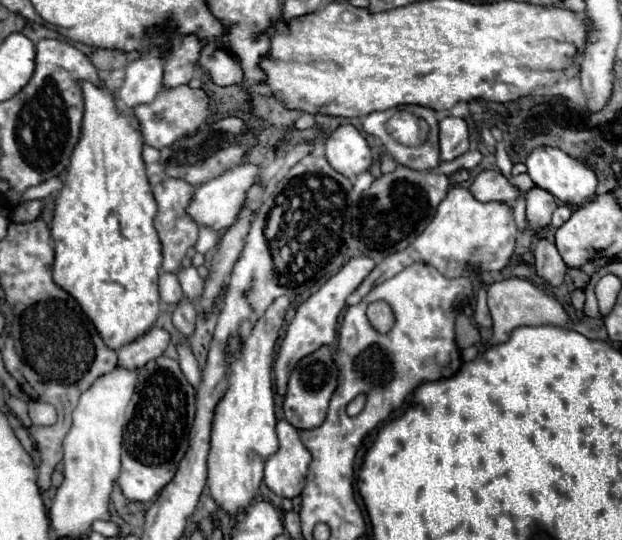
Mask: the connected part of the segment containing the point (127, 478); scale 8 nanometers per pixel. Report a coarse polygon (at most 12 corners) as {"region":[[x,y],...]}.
{"region":[[176,360],[138,372],[118,484],[152,502],[188,450],[196,390]]}

